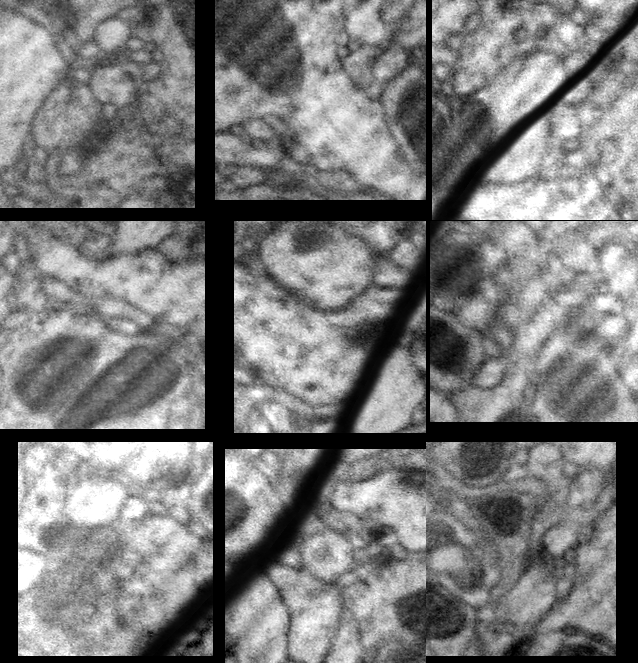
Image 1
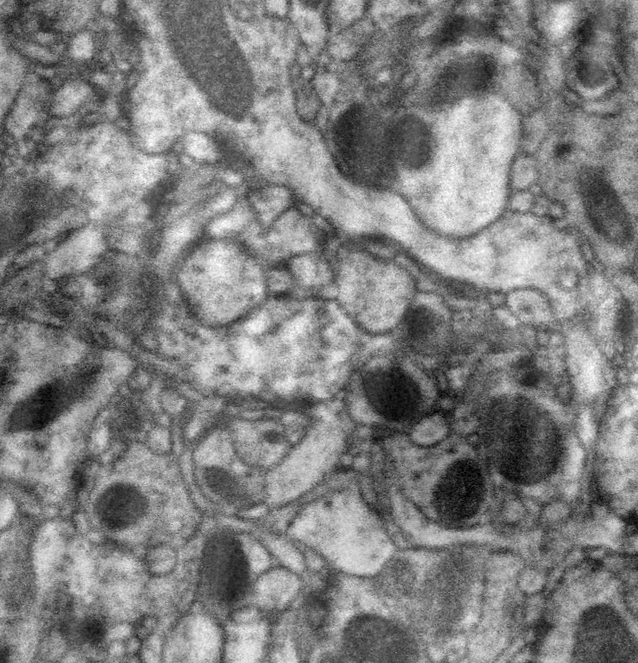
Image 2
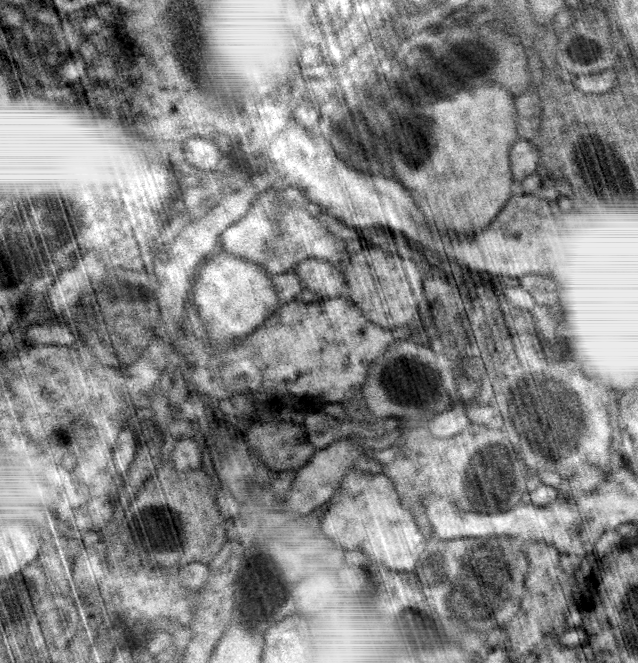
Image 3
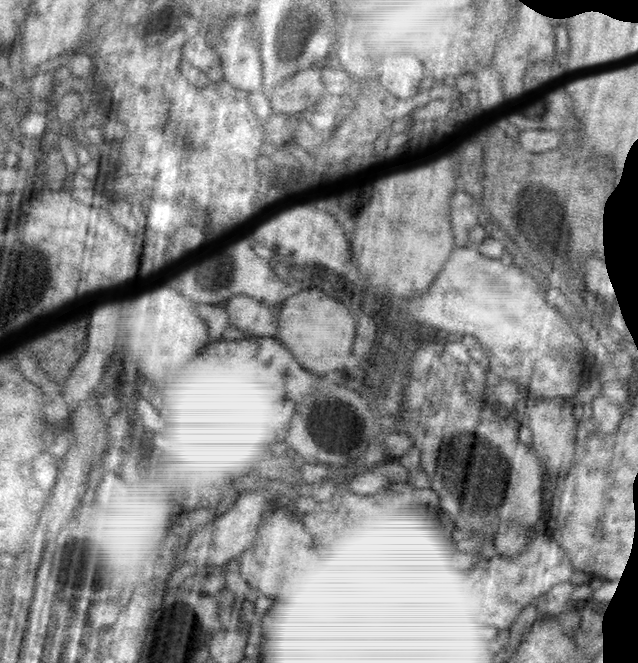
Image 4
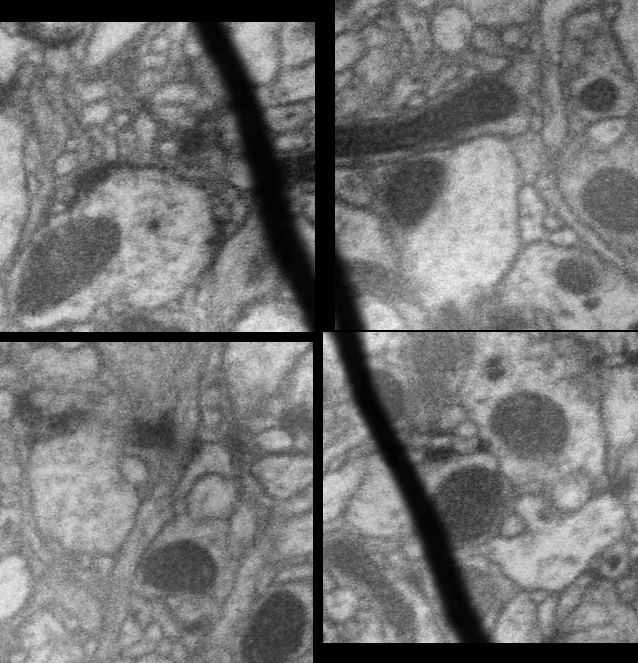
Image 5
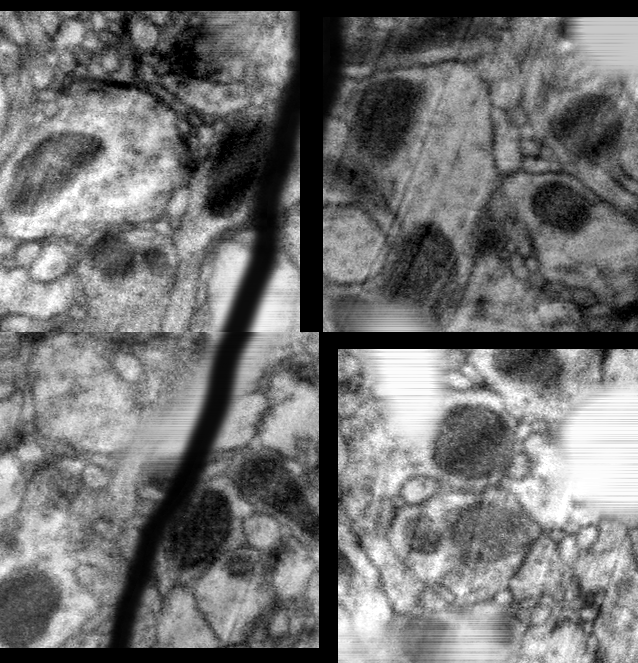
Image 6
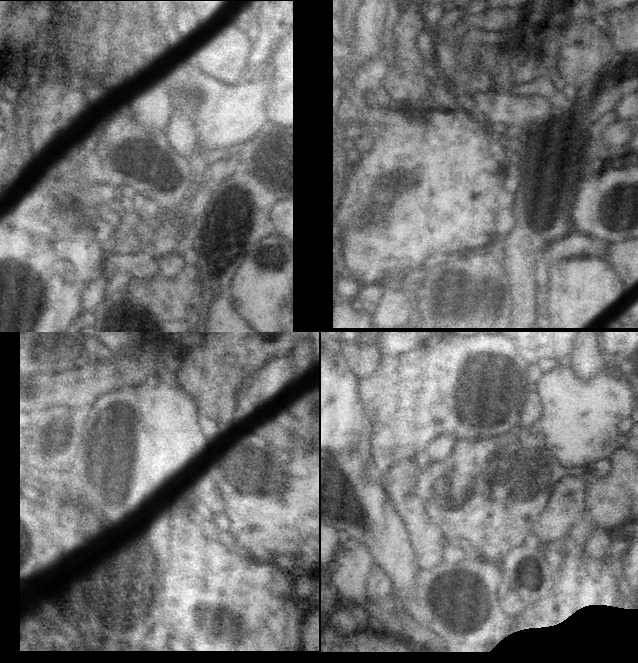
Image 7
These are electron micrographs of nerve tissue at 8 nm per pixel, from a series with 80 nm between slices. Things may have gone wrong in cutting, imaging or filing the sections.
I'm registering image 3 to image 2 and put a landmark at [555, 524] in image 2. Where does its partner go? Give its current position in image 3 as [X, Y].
[587, 503]

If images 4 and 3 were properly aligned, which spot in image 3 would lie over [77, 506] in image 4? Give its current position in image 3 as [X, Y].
[155, 479]

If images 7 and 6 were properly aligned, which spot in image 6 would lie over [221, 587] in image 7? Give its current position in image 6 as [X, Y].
[516, 321]

